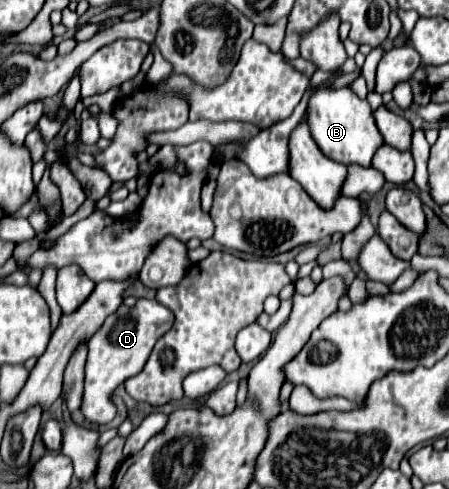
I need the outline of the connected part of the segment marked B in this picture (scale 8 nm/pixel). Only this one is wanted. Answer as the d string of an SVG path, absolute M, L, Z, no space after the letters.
M347 87L343 89L319 89L311 99L309 99L309 127L315 143L319 149L333 161L343 163L343 165L361 165L361 167L371 167L373 155L381 145L385 145L385 139L381 137L373 111L367 101L359 99L353 91Z

